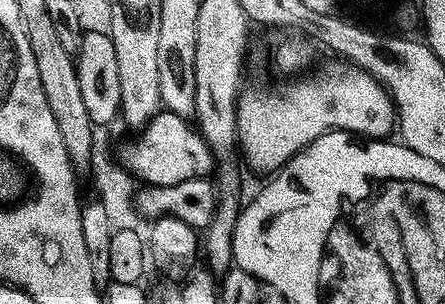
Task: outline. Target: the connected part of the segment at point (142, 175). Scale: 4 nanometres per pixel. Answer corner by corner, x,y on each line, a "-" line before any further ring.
162,112
141,131
142,139
130,150
128,170
131,175
147,187
175,186
197,178
209,179
216,159
206,139
187,119
176,114

